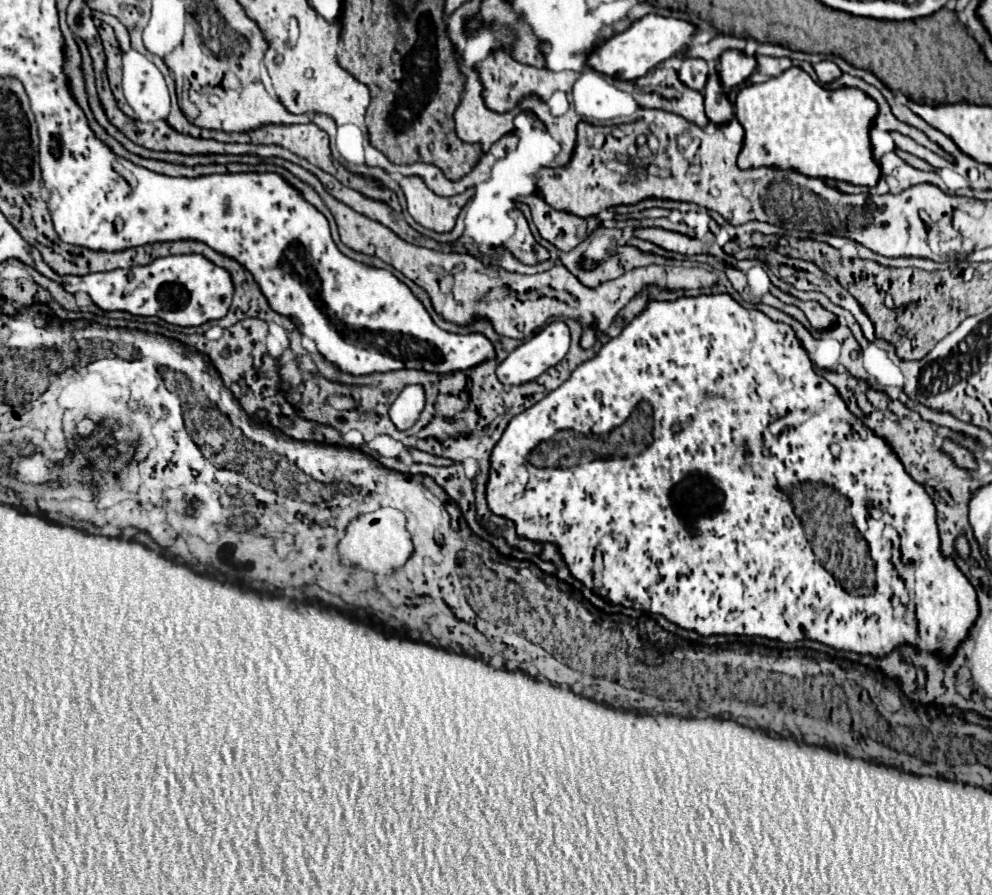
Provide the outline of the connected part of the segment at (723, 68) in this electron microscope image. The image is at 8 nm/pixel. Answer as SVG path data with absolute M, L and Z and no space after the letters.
M726 50L718 56L714 68L720 78L720 84L724 88L734 88L738 84L744 84L746 78L754 72L756 60L754 56L744 56L738 50Z

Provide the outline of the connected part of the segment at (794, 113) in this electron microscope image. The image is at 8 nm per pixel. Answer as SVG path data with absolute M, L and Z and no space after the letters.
M790 68L780 76L774 76L762 84L744 86L734 102L736 120L744 128L744 144L738 156L740 168L774 166L780 170L796 170L808 178L832 178L856 186L876 186L880 178L880 168L872 158L870 128L876 118L878 106L858 88L826 90L816 84L802 68Z

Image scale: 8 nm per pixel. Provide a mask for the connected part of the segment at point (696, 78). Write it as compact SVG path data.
M684 58L678 68L678 78L692 90L702 90L708 80L708 64L700 58Z

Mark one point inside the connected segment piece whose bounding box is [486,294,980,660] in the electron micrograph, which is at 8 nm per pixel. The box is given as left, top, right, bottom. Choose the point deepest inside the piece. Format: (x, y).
(707, 363)

